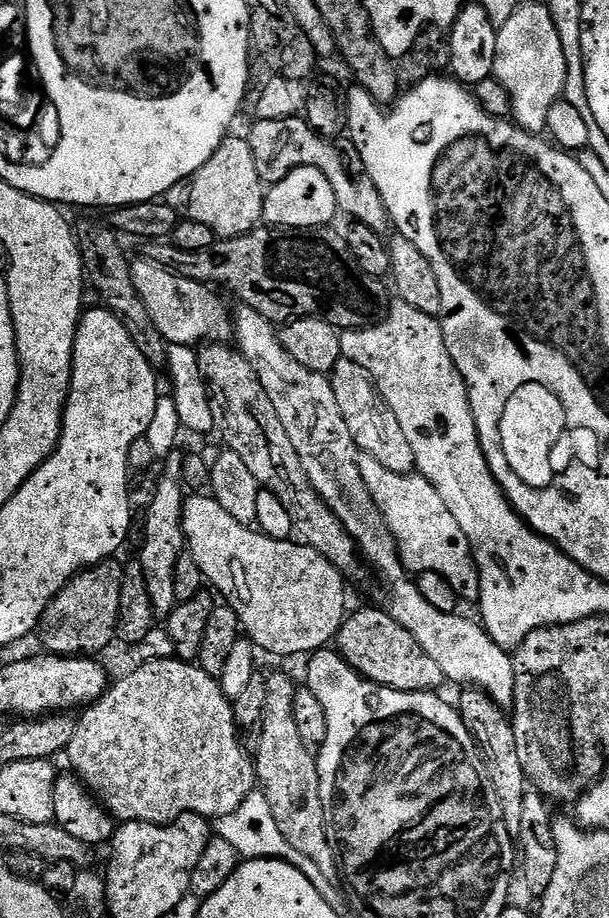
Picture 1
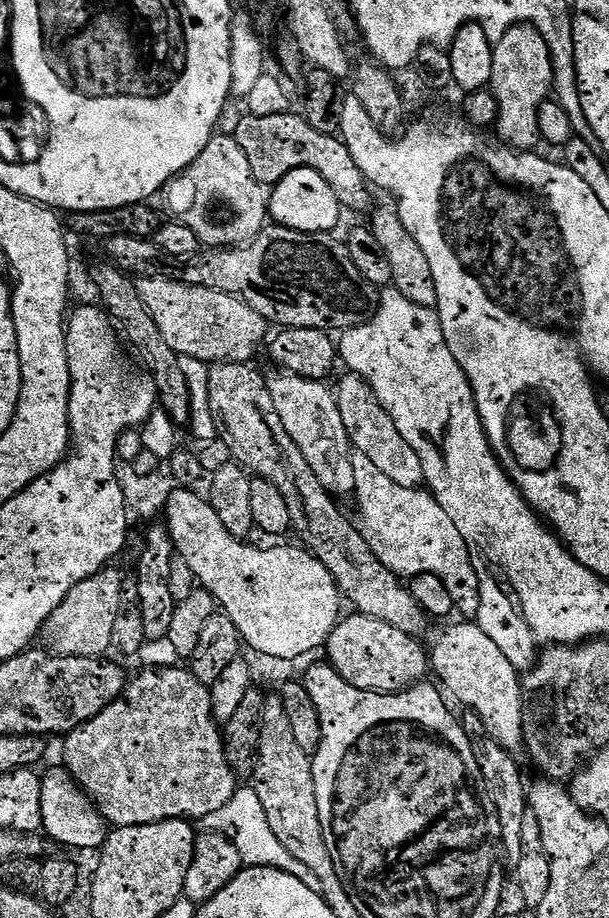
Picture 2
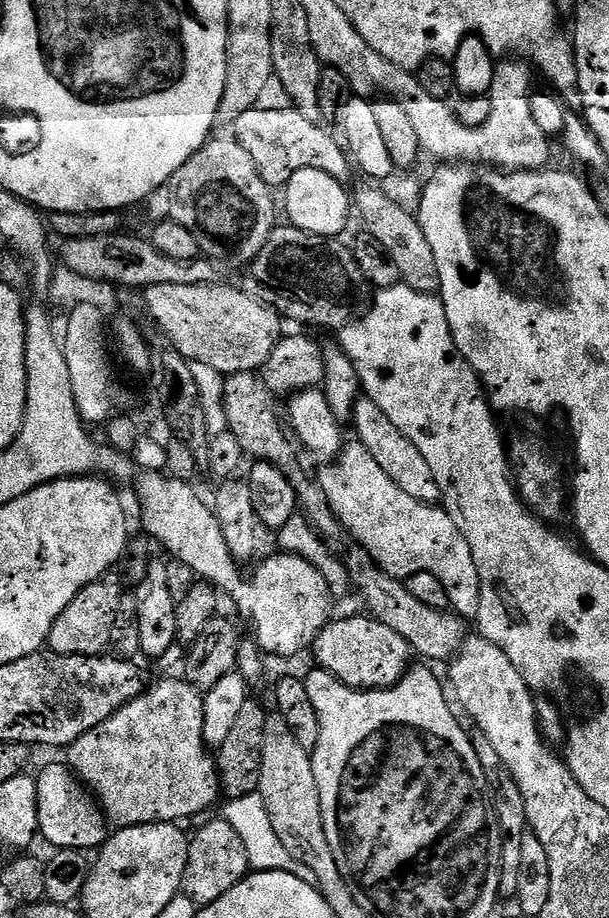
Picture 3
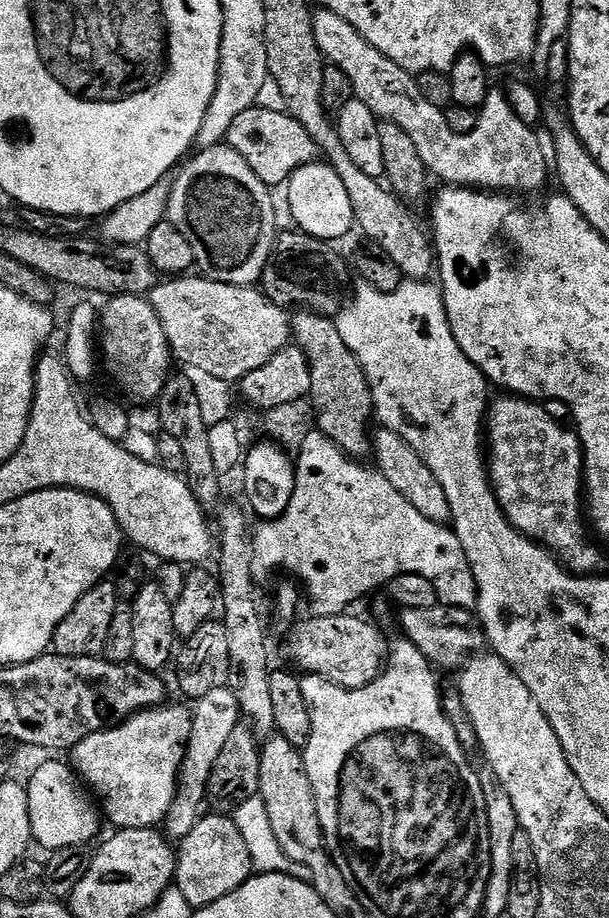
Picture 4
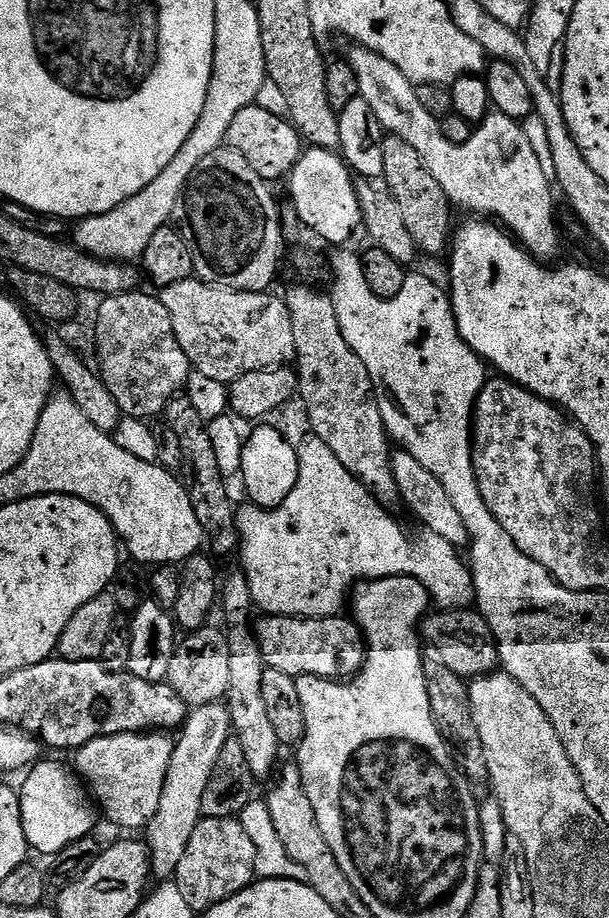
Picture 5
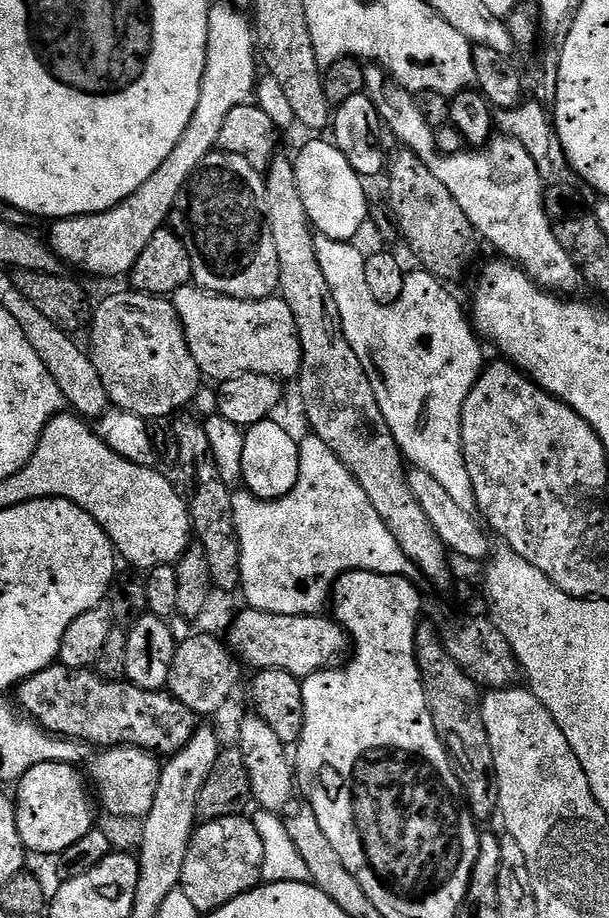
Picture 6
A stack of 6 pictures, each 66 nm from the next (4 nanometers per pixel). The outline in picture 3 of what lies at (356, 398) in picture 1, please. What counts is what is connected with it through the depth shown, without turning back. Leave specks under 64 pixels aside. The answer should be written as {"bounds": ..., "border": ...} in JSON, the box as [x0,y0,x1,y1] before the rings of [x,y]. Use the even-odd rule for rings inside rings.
{"bounds":[350,398,441,506],"border":[[[361,398],[356,401],[350,424],[356,427],[355,439],[358,443],[370,450],[374,462],[382,466],[382,471],[405,494],[410,494],[410,498],[418,498],[418,502],[423,504],[436,506],[441,503],[438,482],[434,482],[434,474],[426,458],[418,454],[418,446],[414,446],[414,442],[410,442],[410,438],[406,438],[406,434],[402,434],[402,430],[398,430],[398,426],[394,426],[394,422],[390,422],[390,418],[386,418],[386,414],[382,414],[382,410],[372,400]]]}

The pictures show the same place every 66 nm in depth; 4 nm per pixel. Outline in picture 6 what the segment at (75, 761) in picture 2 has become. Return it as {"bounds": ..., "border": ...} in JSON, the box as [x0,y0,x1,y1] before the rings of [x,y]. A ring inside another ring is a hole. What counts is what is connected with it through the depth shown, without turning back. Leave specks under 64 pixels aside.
{"bounds":[91,748,162,821],"border":[[[106,748],[103,749],[99,753],[101,756],[97,758],[96,761],[93,759],[91,761],[92,764],[92,780],[94,783],[96,783],[96,792],[95,795],[98,797],[100,795],[100,800],[102,803],[104,803],[104,808],[106,811],[109,812],[112,816],[121,816],[124,820],[136,820],[139,821],[141,818],[146,817],[150,814],[150,806],[154,806],[154,794],[158,794],[158,780],[160,778],[160,770],[162,767],[161,761],[157,759],[153,753],[147,752],[146,750],[142,750],[141,748]]]}

